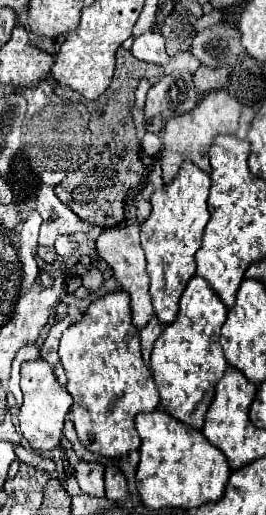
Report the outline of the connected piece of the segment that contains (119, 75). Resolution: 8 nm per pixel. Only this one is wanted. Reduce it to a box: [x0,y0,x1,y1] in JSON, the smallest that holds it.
[47,49,165,227]

